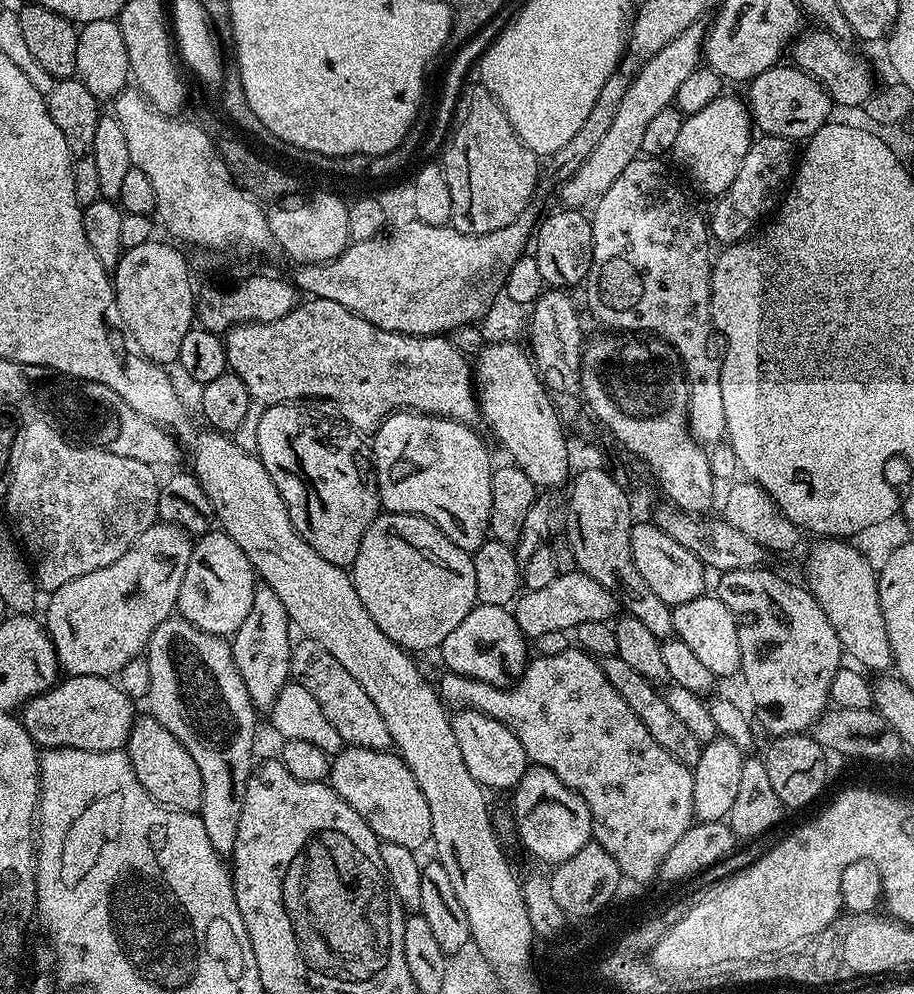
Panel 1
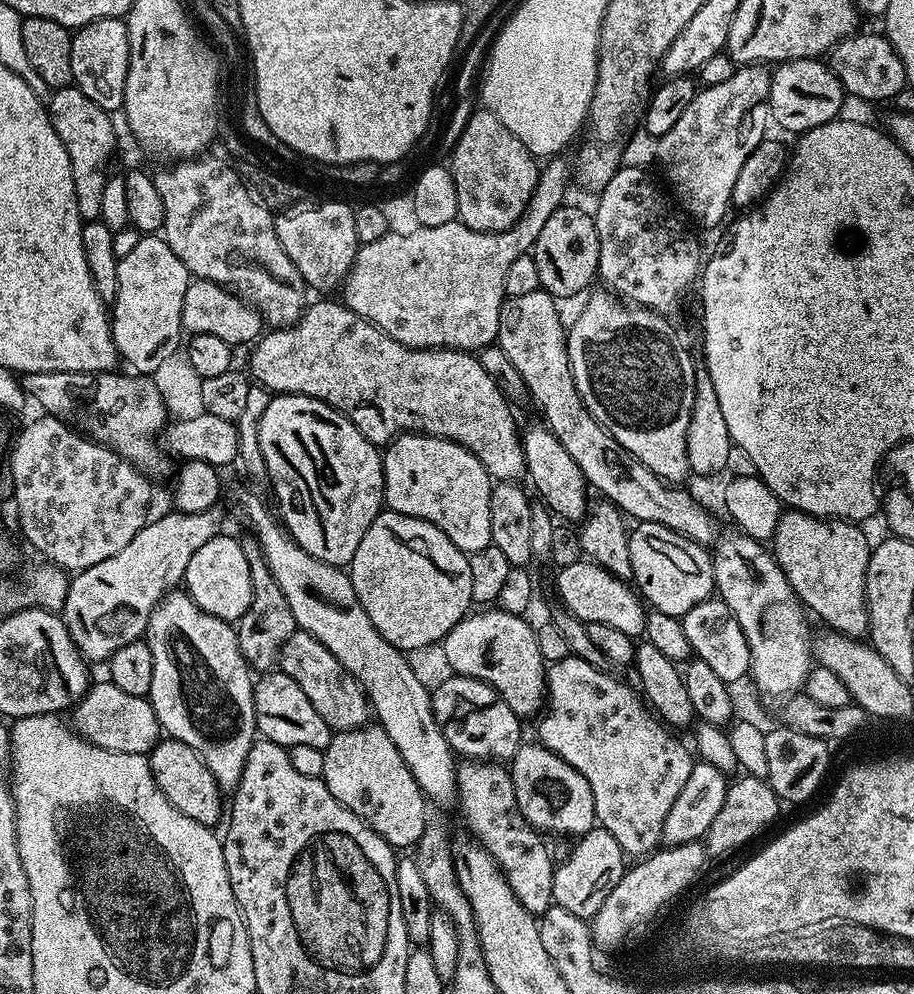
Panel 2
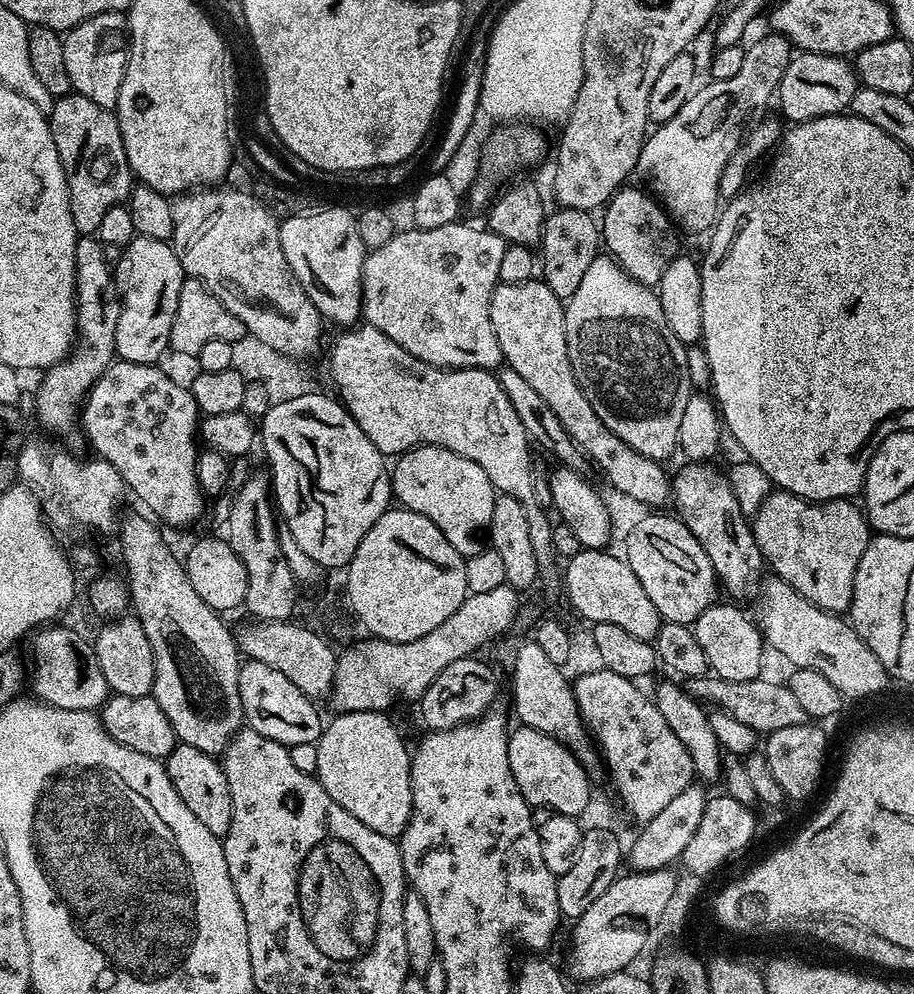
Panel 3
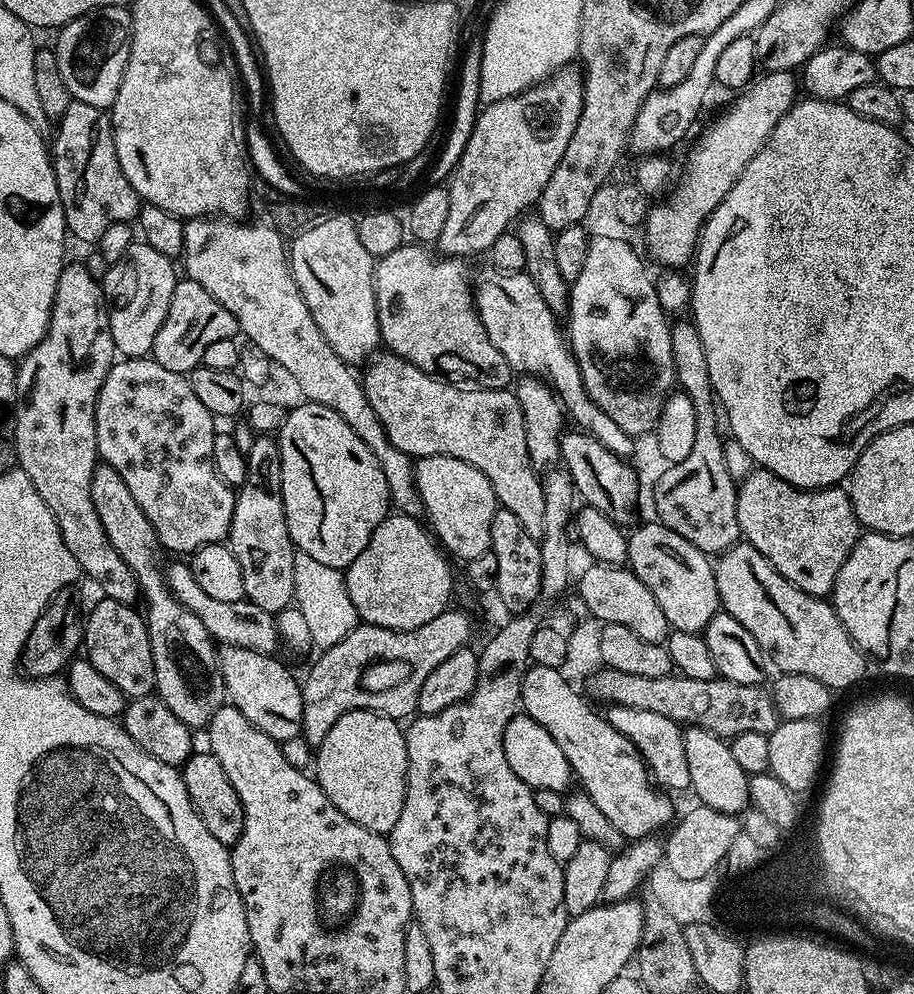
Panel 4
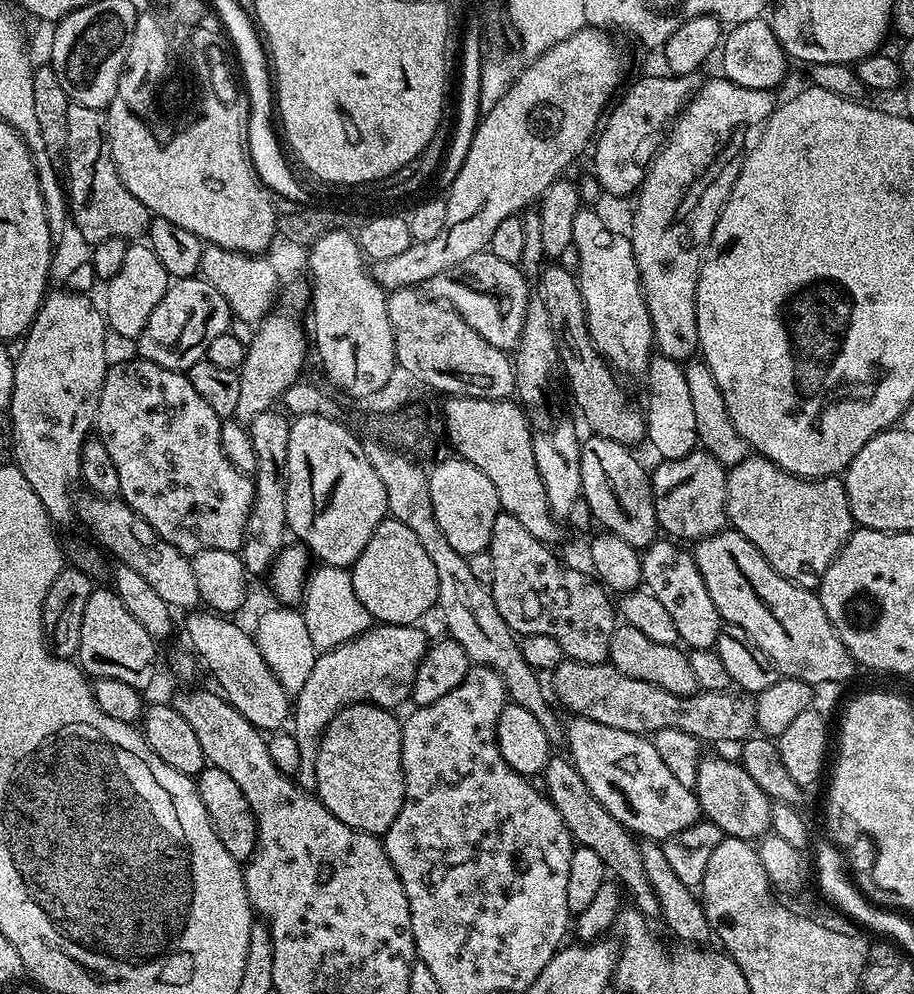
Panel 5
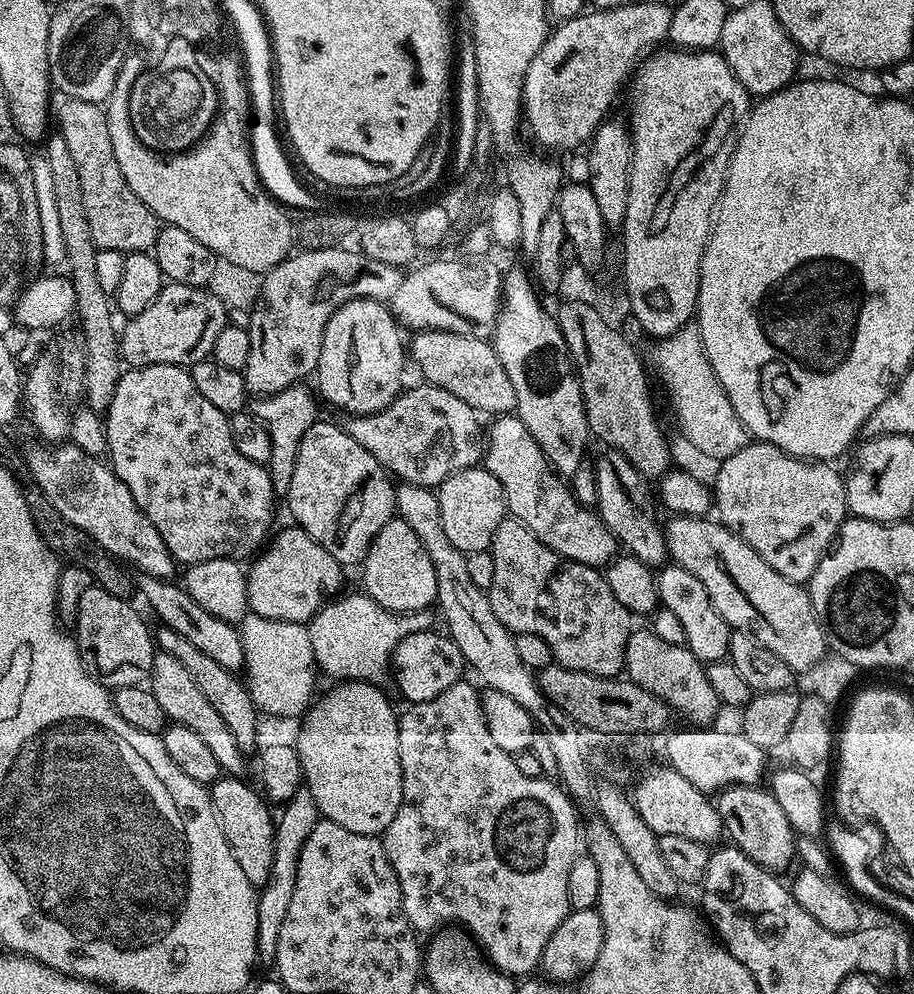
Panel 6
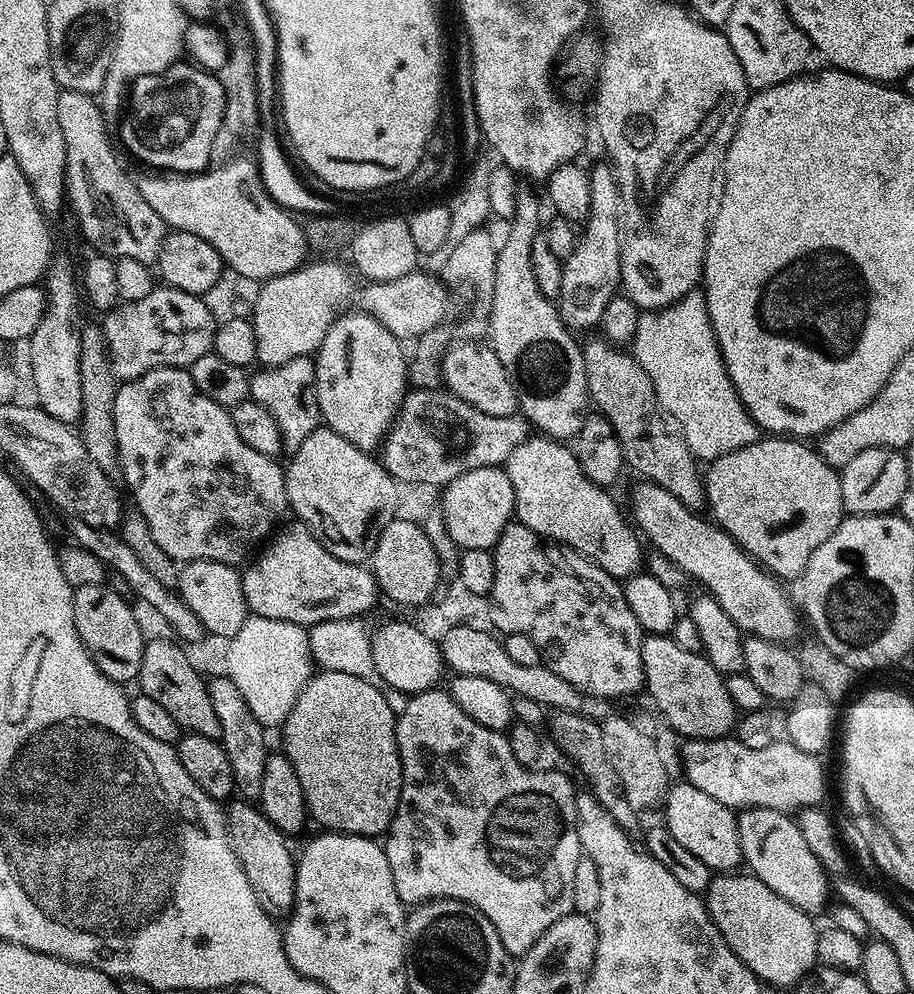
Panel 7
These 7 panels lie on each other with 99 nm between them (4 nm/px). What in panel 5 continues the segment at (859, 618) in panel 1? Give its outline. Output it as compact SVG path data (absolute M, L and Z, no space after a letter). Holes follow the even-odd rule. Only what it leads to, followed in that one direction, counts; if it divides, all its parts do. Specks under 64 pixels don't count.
M750 454L742 462L731 465L727 469L727 474L728 524L735 531L742 533L778 574L796 584L801 584L803 588L819 589L820 580L832 565L833 558L840 553L840 548L854 531L852 511L848 505L843 479L836 476L823 478L792 476L759 454Z

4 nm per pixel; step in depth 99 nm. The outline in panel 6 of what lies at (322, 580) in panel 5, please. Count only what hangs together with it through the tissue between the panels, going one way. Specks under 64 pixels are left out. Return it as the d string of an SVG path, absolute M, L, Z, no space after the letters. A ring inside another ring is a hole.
M367 594L339 595L327 602L315 613L308 624L308 634L312 644L315 667L334 678L333 680L365 680L376 687L387 687L390 682L390 661L393 650L398 642L410 634L431 631L434 627L433 609L412 612L394 612L379 606Z

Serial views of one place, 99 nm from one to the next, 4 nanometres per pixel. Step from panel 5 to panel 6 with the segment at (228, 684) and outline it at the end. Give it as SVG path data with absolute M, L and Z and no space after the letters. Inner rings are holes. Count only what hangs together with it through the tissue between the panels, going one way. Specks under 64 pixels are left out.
M141 575L138 580L138 592L140 596L144 595L145 602L152 607L153 614L160 619L159 623L163 627L174 630L174 634L182 634L182 638L186 638L186 642L198 646L198 650L202 650L202 654L214 658L214 662L218 662L218 666L226 666L233 670L245 667L243 639L237 625L214 618L214 614L210 614L210 610L202 610L202 606L198 606L198 602L194 602L194 598L190 598L188 591L179 583Z

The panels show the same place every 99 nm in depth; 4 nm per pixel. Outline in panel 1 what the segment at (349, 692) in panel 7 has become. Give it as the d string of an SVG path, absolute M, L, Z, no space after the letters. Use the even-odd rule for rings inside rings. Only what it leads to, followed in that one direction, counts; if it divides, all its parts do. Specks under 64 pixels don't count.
M345 747L332 760L330 786L368 823L377 840L395 842L397 846L413 850L420 850L423 844L427 845L431 841L430 806L426 806L426 798L422 798L422 790L418 790L414 774L410 774L406 762L395 751L379 752L369 748Z

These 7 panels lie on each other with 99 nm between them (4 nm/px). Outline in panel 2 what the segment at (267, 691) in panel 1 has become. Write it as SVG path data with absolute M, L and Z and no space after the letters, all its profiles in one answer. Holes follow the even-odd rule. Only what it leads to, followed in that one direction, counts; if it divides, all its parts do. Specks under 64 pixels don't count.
M254 538L247 539L241 539L240 545L246 554L246 562L250 562L252 601L244 617L238 621L236 637L249 669L264 674L277 667L280 648L292 637L293 632L297 631L296 619L294 614L290 614L290 602L286 602L286 594L282 594L282 586L274 582L266 566L259 542Z

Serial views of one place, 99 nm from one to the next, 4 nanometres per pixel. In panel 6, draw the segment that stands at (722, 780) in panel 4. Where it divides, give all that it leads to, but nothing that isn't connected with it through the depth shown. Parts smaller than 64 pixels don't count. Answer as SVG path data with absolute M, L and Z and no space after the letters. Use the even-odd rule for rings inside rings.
M733 786L731 788L721 788L714 800L718 814L724 823L724 831L727 839L735 847L742 850L742 854L749 856L754 863L763 868L767 868L773 874L783 873L783 868L788 868L797 859L796 841L798 839L793 832L790 822L786 822L786 813L782 811L782 806L772 796L771 791L764 786Z

